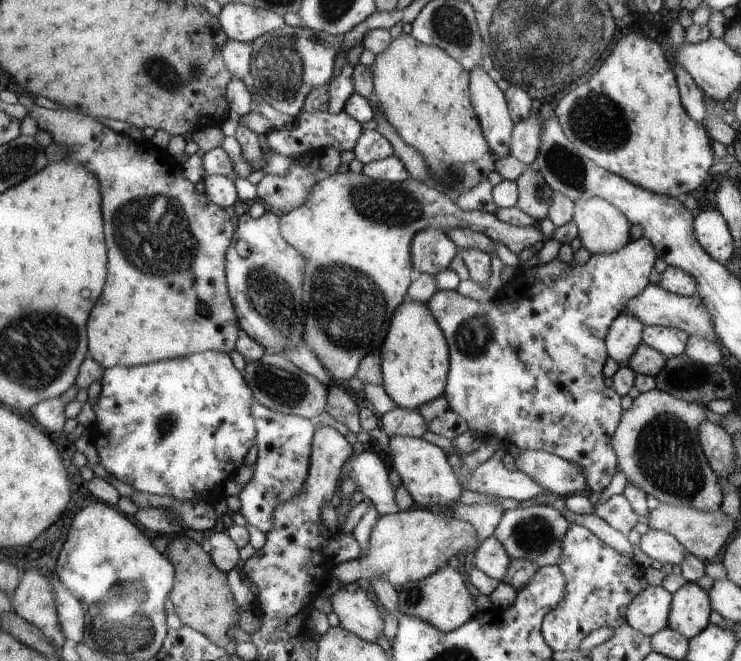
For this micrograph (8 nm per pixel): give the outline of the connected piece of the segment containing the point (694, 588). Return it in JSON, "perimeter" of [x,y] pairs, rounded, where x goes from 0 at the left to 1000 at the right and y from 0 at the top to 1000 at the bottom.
{"perimeter":[[[927,880],[908,897],[901,949],[931,968],[957,947],[961,926],[957,897],[941,882]]]}

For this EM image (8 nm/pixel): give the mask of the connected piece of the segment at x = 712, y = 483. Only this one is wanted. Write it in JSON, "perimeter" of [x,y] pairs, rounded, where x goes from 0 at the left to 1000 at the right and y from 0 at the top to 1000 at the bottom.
{"perimeter":[[[888,587],[864,595],[845,620],[826,663],[830,682],[834,685],[834,705],[848,728],[862,735],[872,747],[880,747],[883,753],[888,753],[891,761],[914,767],[934,767],[953,775],[972,772],[974,740],[970,723],[958,708],[943,660],[946,643],[953,635],[955,635],[953,619],[945,610],[916,604]]]}

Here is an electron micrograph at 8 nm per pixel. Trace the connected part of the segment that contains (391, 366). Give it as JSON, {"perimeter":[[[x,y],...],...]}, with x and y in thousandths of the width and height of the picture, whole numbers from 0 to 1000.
{"perimeter":[[[551,451],[532,470],[524,505],[513,523],[516,584],[524,599],[544,619],[567,617],[596,599],[606,552],[606,522],[595,492],[576,458]]]}

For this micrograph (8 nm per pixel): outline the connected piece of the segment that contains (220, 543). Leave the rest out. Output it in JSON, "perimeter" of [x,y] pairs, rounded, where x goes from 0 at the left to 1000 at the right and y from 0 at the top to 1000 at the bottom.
{"perimeter":[[[306,803],[286,808],[273,820],[273,829],[286,843],[287,852],[293,855],[300,865],[308,868],[314,859],[320,859],[323,843],[323,829],[308,811]]]}

